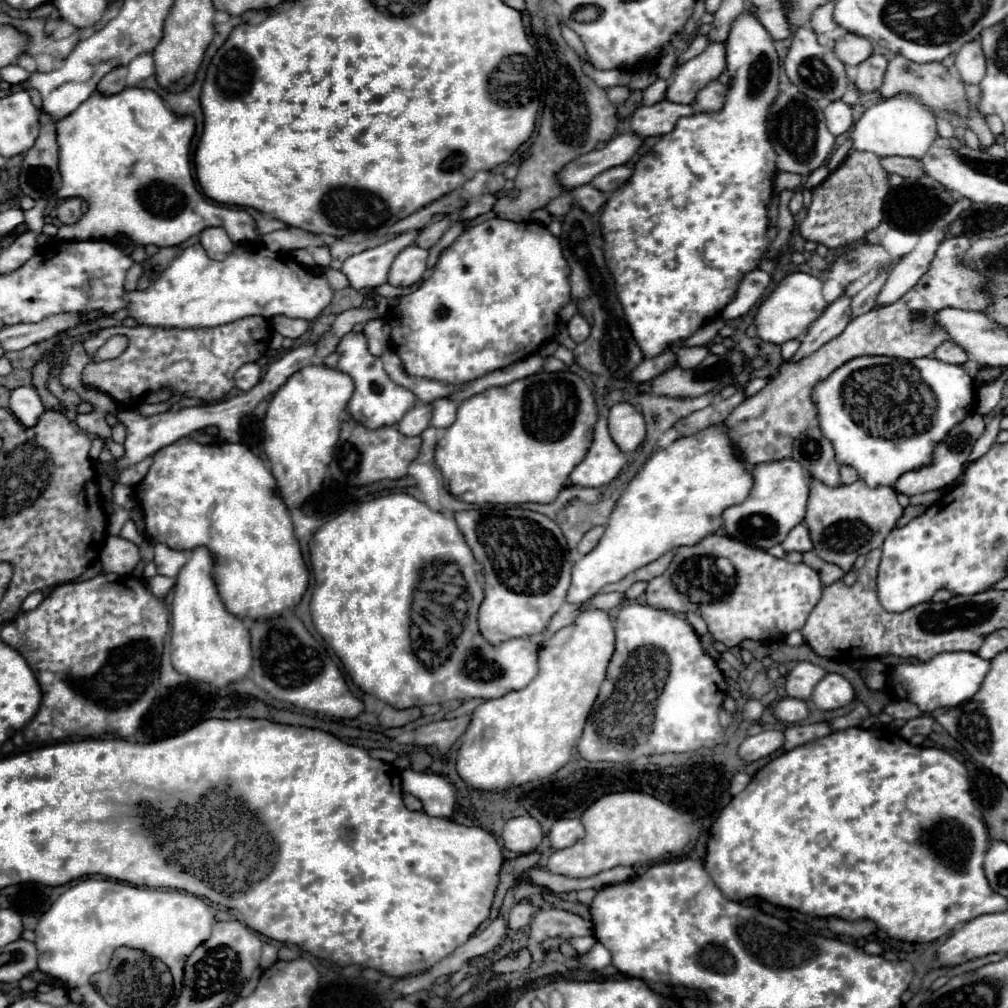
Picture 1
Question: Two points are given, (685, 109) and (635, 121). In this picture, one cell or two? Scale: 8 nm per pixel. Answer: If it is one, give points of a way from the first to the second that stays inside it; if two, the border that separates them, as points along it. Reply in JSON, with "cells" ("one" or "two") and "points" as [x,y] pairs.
{"cells":"one","points":[[646,125],[637,125]]}

